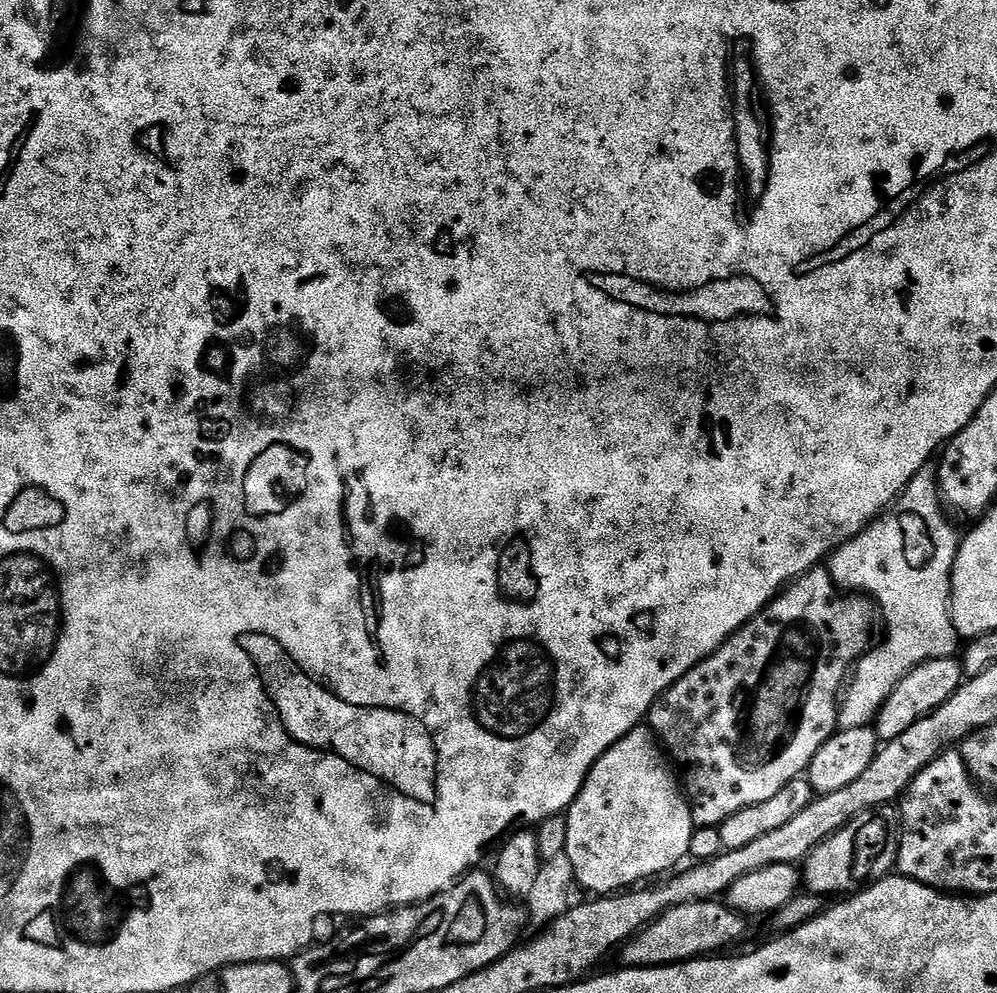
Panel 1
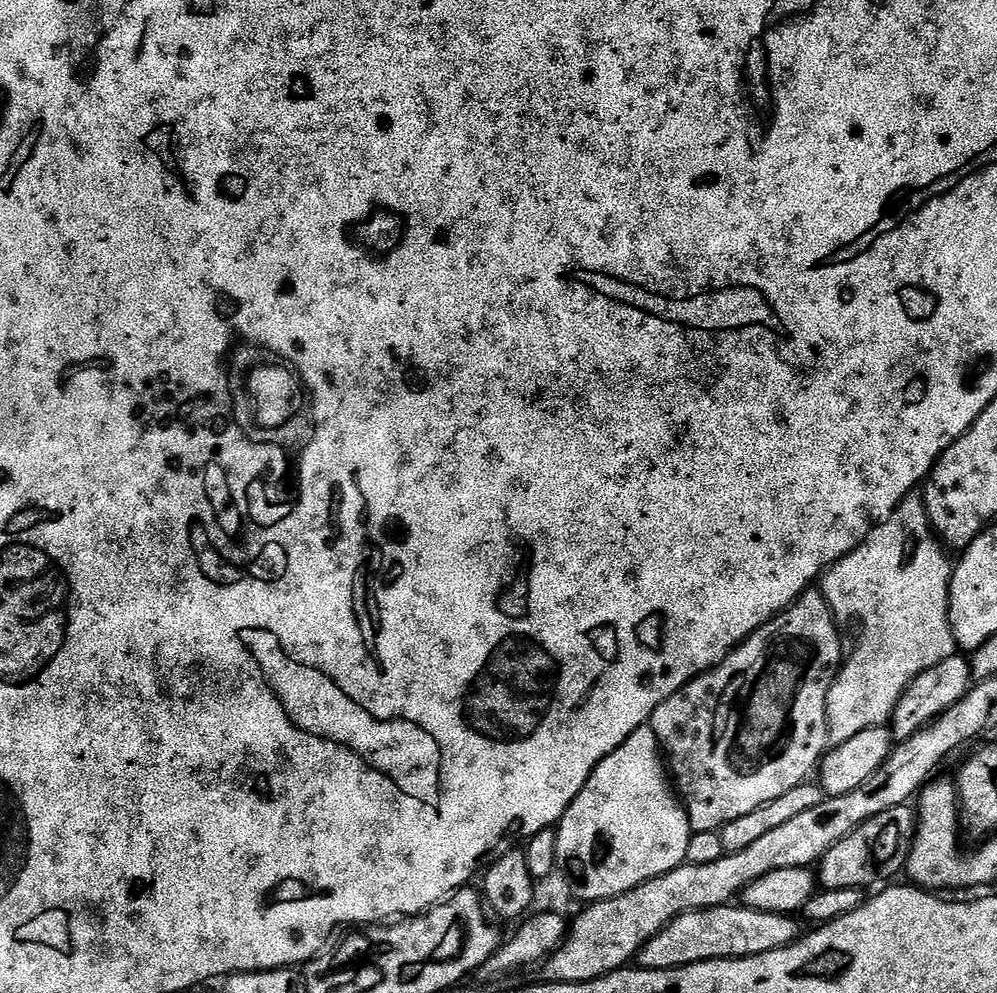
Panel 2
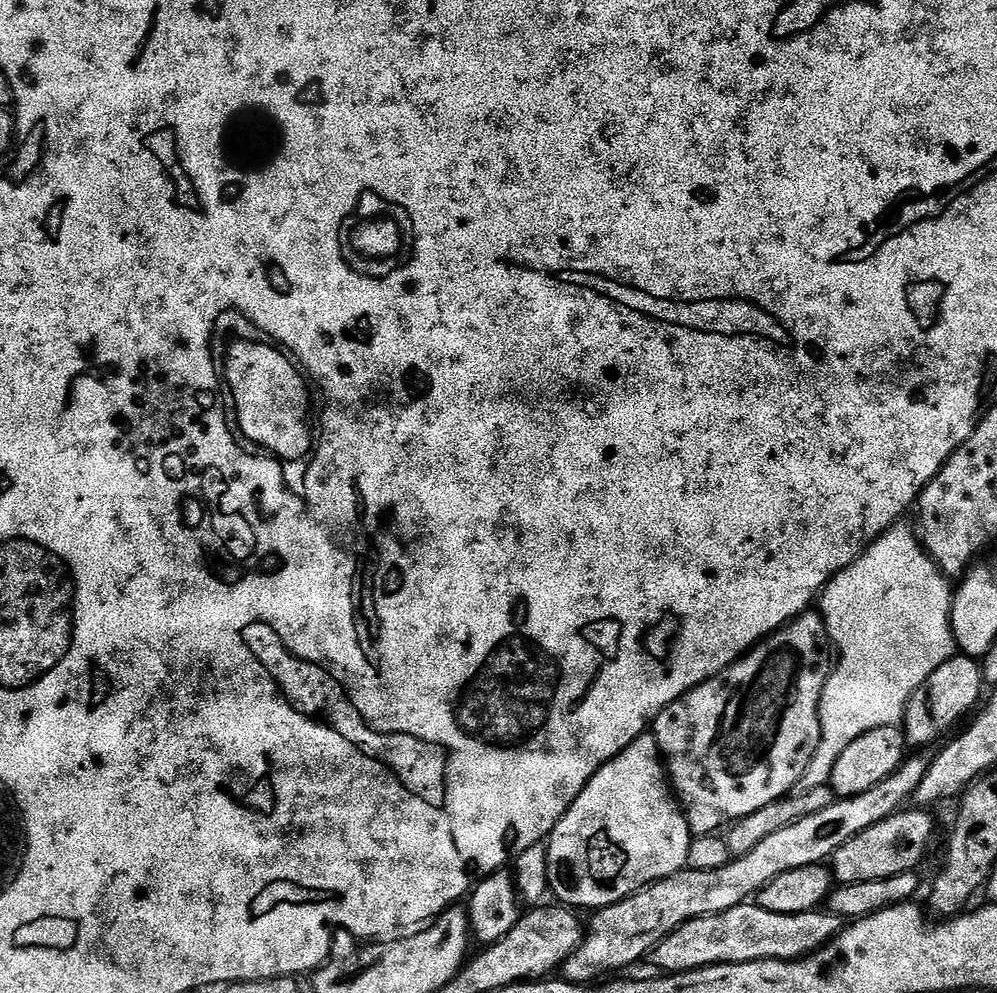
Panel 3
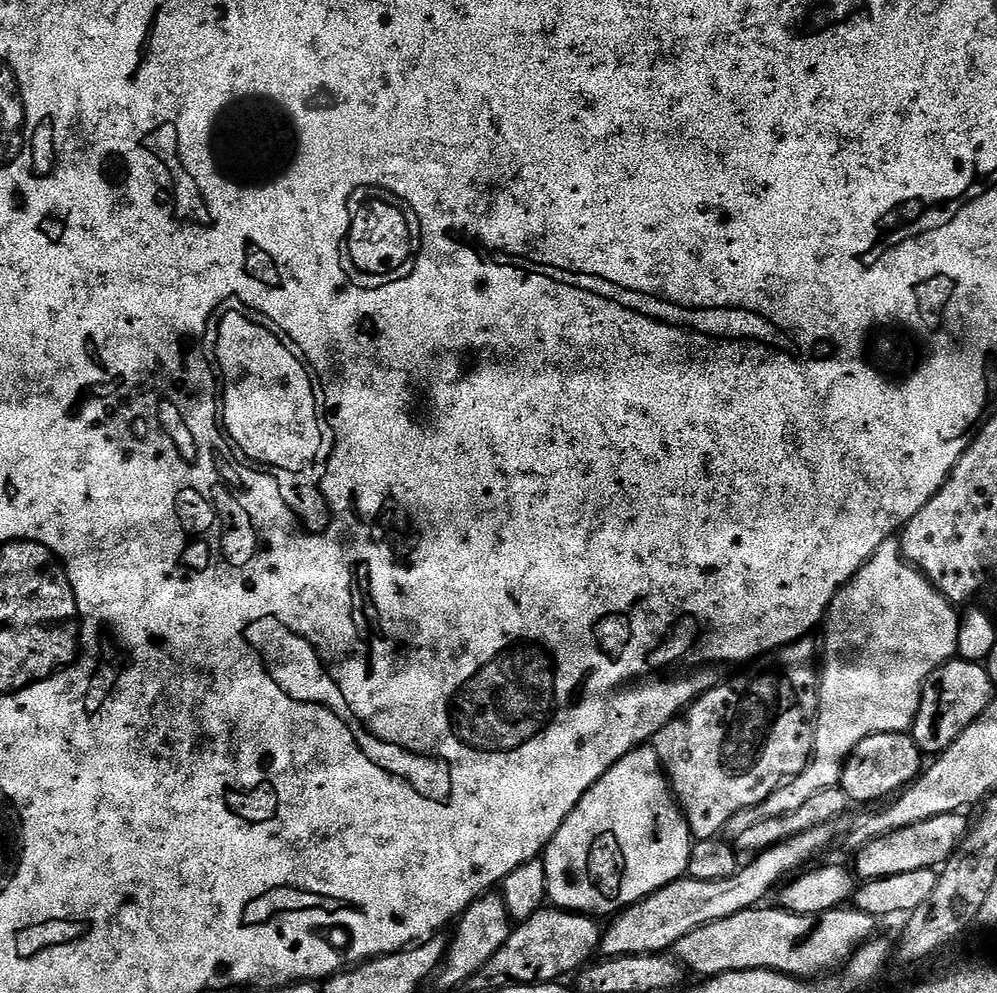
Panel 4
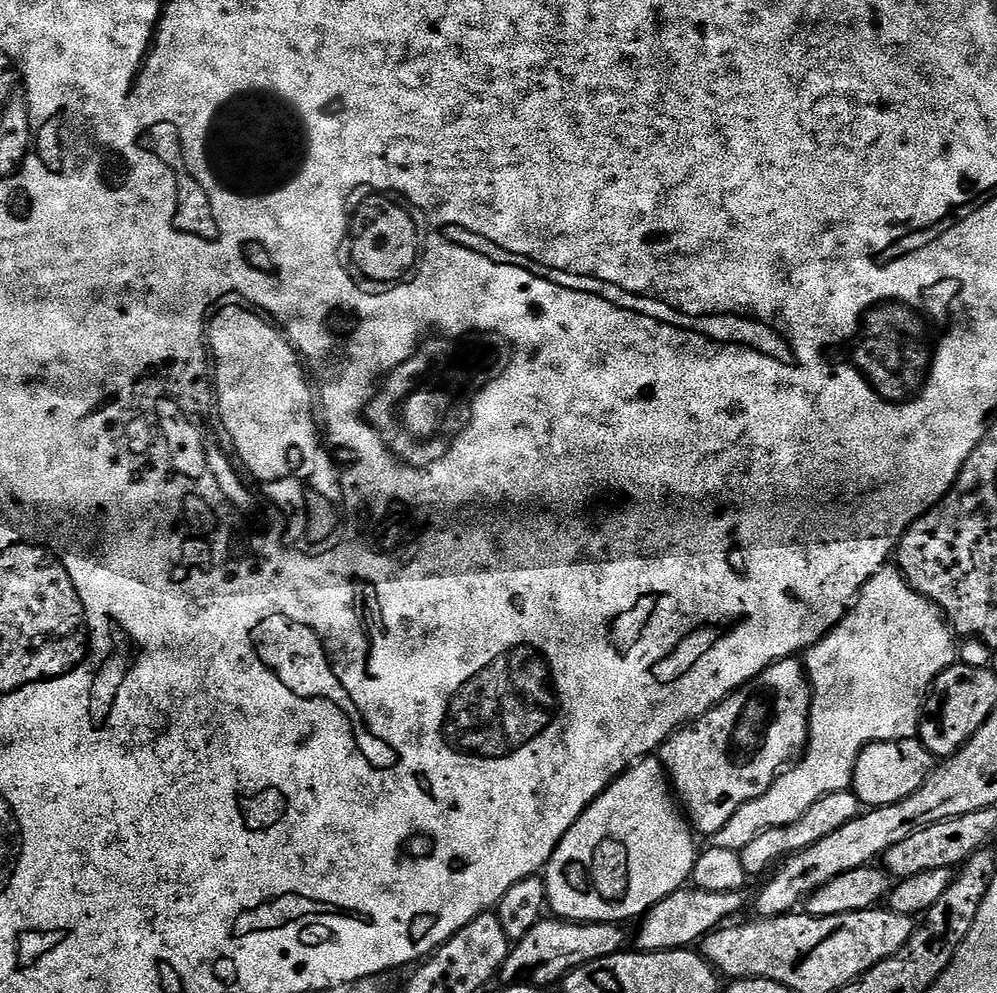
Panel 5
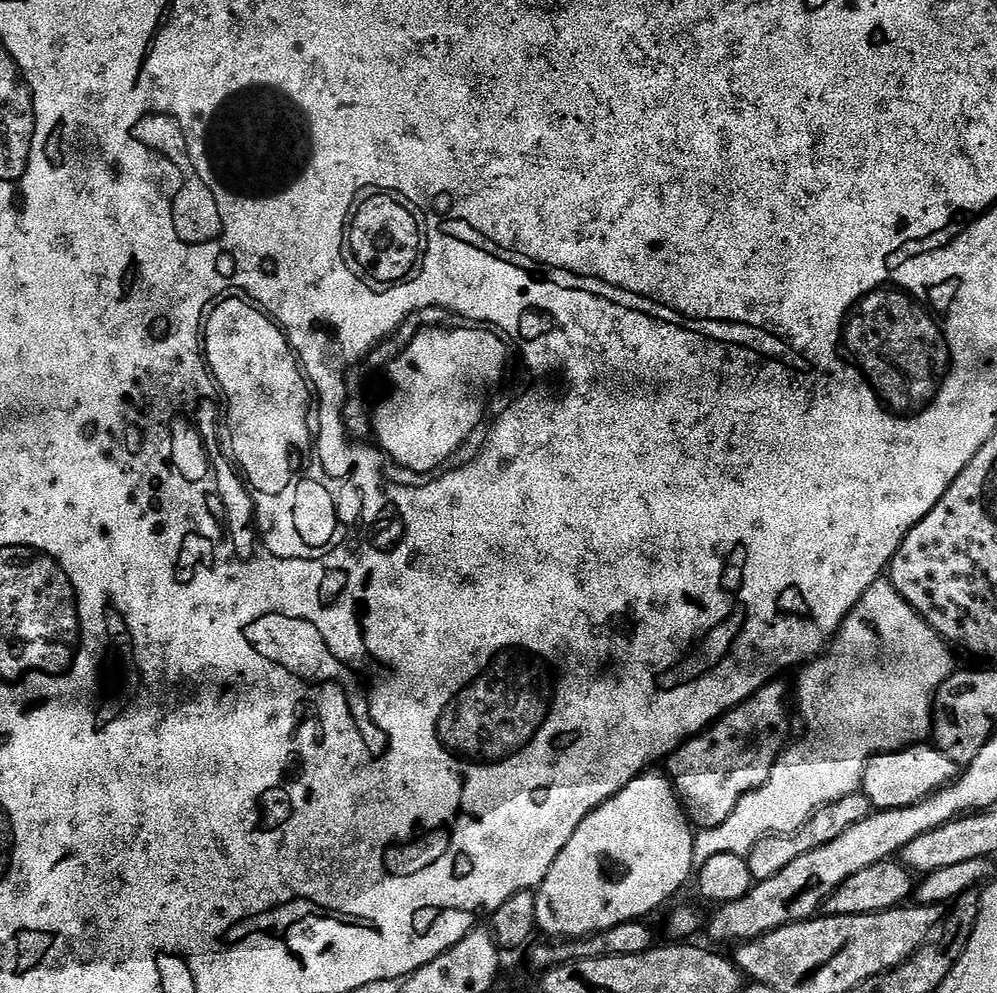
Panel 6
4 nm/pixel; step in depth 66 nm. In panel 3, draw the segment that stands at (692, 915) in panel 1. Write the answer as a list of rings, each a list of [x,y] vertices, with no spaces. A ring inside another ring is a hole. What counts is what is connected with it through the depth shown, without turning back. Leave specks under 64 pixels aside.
[[[759,903],[739,904],[722,914],[694,918],[674,934],[662,938],[650,953],[650,961],[660,974],[689,972],[715,964],[741,964],[759,960],[800,960],[817,952],[842,931],[841,917],[827,910],[802,914],[774,914]]]

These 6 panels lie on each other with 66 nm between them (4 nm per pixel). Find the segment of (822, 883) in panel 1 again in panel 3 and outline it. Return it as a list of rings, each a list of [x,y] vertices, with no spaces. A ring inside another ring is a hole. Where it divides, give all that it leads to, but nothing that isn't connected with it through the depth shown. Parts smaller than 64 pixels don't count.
[[[901,810],[882,822],[870,826],[870,830],[862,830],[850,842],[846,842],[830,858],[832,875],[837,885],[853,884],[854,882],[874,882],[882,878],[894,878],[903,872],[919,869],[928,847],[932,844],[932,835],[936,832],[936,824],[932,821],[931,811]]]

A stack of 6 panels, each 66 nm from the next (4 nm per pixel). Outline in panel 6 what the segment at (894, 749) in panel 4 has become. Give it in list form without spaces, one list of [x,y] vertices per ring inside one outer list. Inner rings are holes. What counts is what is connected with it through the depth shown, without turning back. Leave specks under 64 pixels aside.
[[[921,742],[899,748],[896,752],[883,752],[875,756],[866,766],[862,791],[870,798],[873,809],[905,808],[921,804],[938,789],[952,783],[962,771],[961,765],[950,762],[942,750],[931,743]]]

